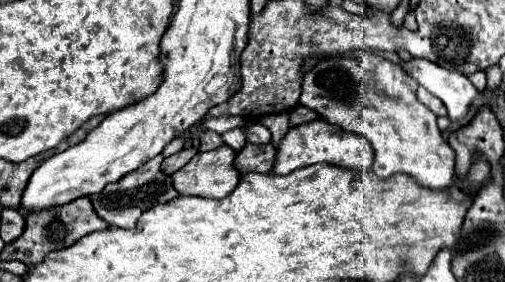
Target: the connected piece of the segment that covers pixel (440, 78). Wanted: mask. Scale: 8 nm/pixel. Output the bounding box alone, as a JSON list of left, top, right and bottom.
[401,57,479,121]

